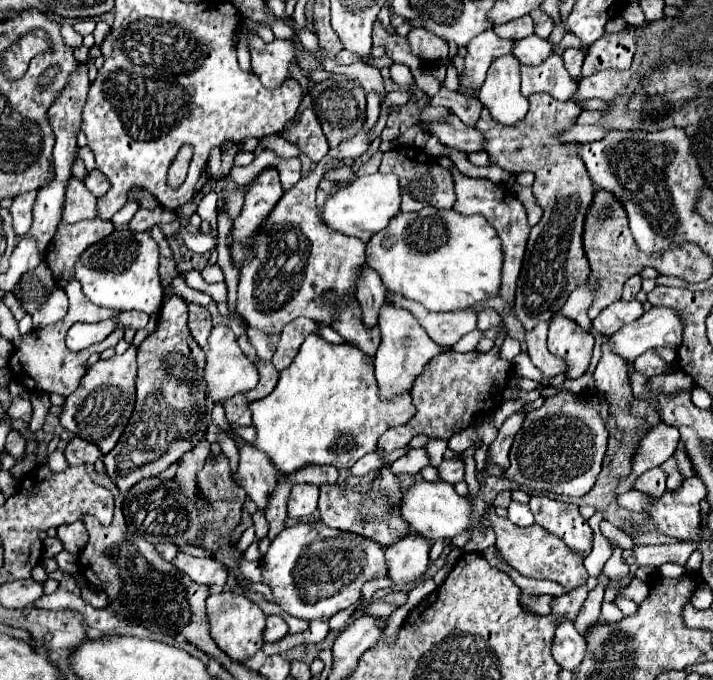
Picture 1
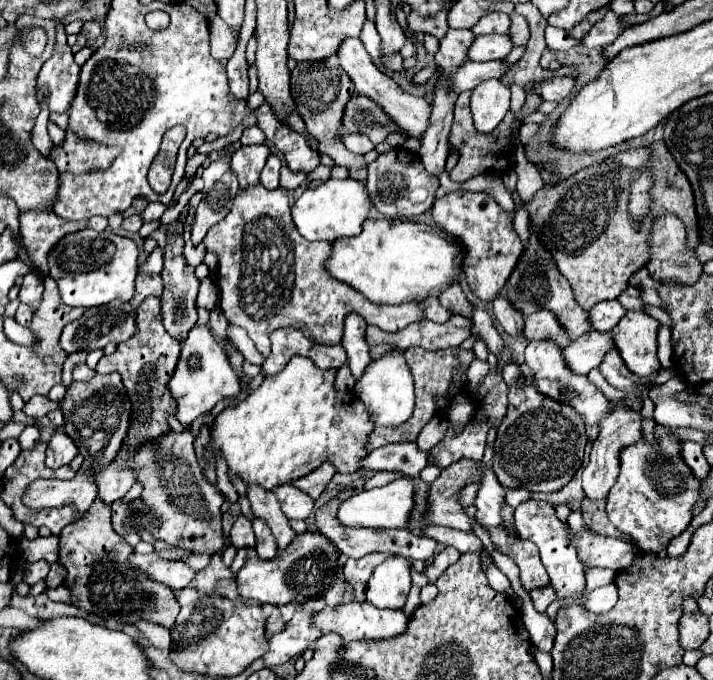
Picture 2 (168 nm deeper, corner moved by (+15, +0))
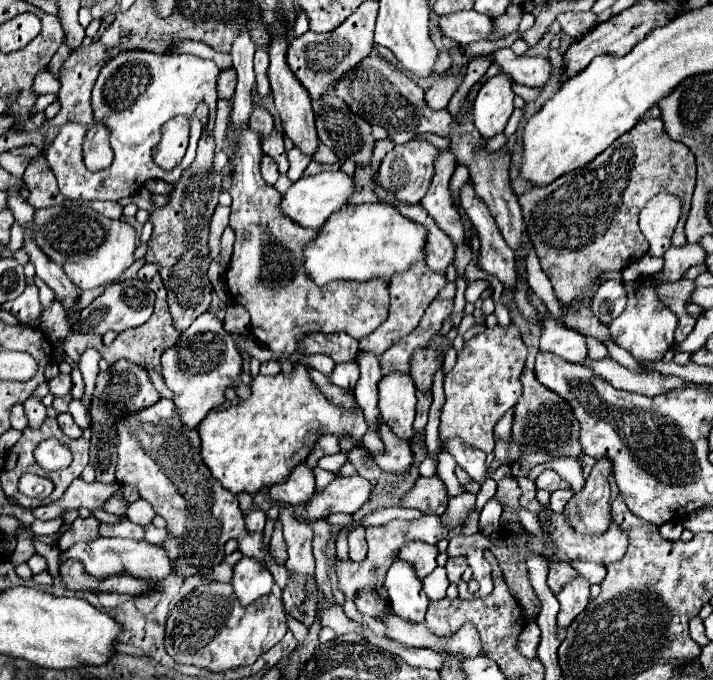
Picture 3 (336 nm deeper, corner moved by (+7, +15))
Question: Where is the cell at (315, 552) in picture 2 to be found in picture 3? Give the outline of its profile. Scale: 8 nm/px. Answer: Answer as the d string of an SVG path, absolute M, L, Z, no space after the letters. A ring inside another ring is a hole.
M243 556L239 564L233 568L231 586L241 602L241 606L253 604L257 598L265 596L273 588L273 576L267 568L263 568L255 558Z

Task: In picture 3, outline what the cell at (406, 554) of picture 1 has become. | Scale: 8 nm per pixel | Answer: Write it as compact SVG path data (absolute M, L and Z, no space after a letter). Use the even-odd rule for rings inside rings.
M397 560L389 568L385 588L389 592L393 612L397 616L401 616L403 620L411 620L411 622L425 620L429 598L425 596L421 588L421 580L415 576L415 568L409 562Z

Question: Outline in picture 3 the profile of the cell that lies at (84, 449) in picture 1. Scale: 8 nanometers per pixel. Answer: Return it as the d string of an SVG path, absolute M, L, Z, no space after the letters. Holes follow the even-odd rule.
M69 412L59 414L59 416L57 416L57 422L59 422L61 430L63 430L67 436L71 436L71 438L79 438L79 436L83 434L83 430L75 424L75 420L73 420L73 416L71 416Z

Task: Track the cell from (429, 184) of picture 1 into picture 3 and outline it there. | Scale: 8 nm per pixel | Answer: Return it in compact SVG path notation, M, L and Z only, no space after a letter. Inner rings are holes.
M413 140L413 142L407 142L407 144L401 144L401 146L395 146L381 162L379 166L379 182L385 190L393 192L399 200L403 202L409 202L409 204L419 204L421 198L427 194L429 190L429 184L431 184L431 178L435 174L435 158L439 156L437 154L439 150L427 142L427 140Z

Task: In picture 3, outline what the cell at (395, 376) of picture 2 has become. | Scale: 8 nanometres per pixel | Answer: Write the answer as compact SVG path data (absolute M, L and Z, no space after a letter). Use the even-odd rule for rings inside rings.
M397 372L383 376L379 382L381 418L397 438L407 442L413 438L415 402L415 384L411 376L401 376Z

